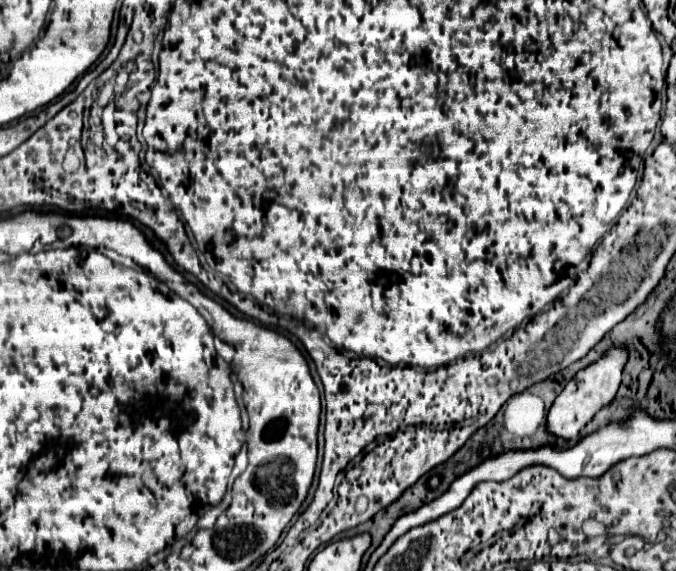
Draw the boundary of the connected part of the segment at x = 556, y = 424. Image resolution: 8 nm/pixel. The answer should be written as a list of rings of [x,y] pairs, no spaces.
[[[612,348],[598,362],[580,370],[566,384],[566,388],[556,396],[554,404],[550,406],[548,418],[546,418],[548,434],[562,438],[562,440],[576,438],[580,434],[580,430],[596,416],[596,412],[614,400],[618,386],[620,386],[620,376],[622,376],[624,364],[626,364],[626,348]]]

